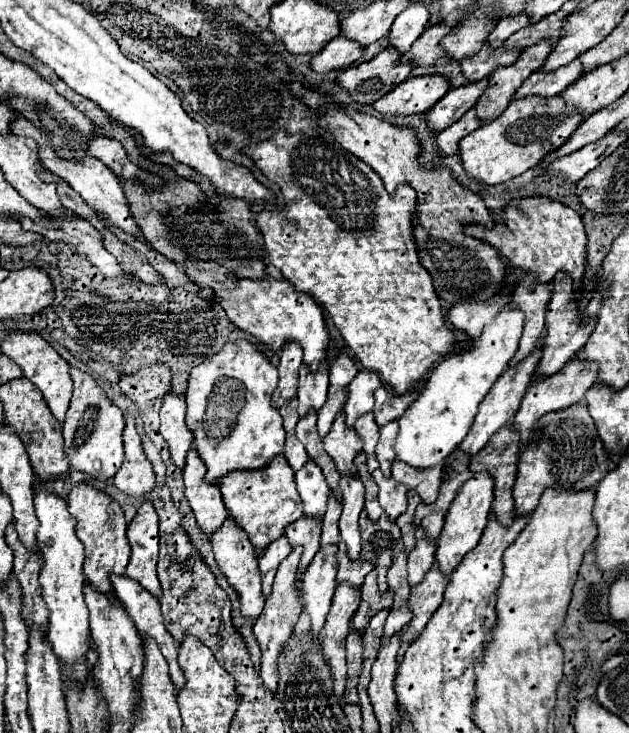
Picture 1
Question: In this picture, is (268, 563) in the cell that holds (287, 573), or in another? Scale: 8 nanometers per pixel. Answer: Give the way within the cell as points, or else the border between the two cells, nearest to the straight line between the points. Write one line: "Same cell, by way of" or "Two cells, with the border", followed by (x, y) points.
Two cells, with the border (266, 598), (271, 594), (279, 565), (289, 556), (292, 548)

